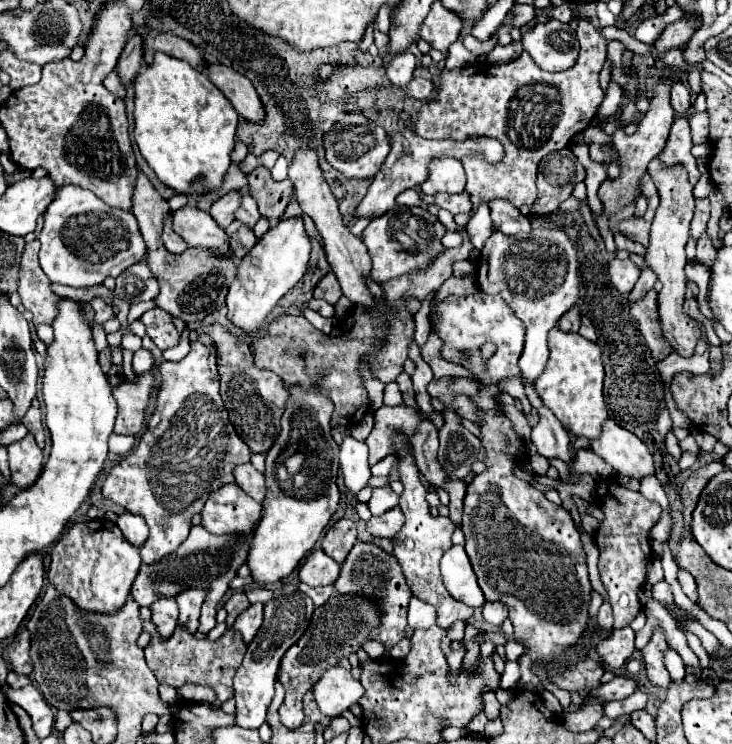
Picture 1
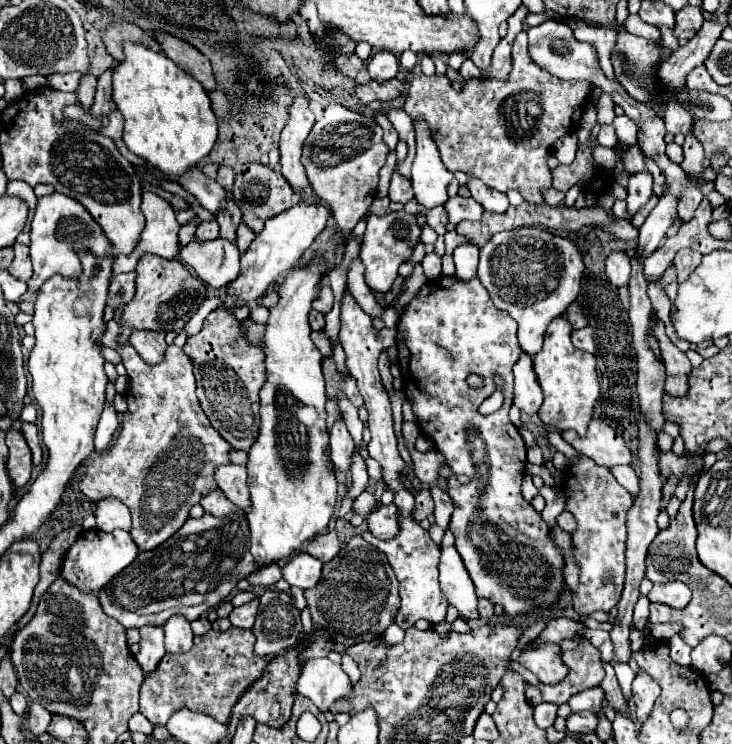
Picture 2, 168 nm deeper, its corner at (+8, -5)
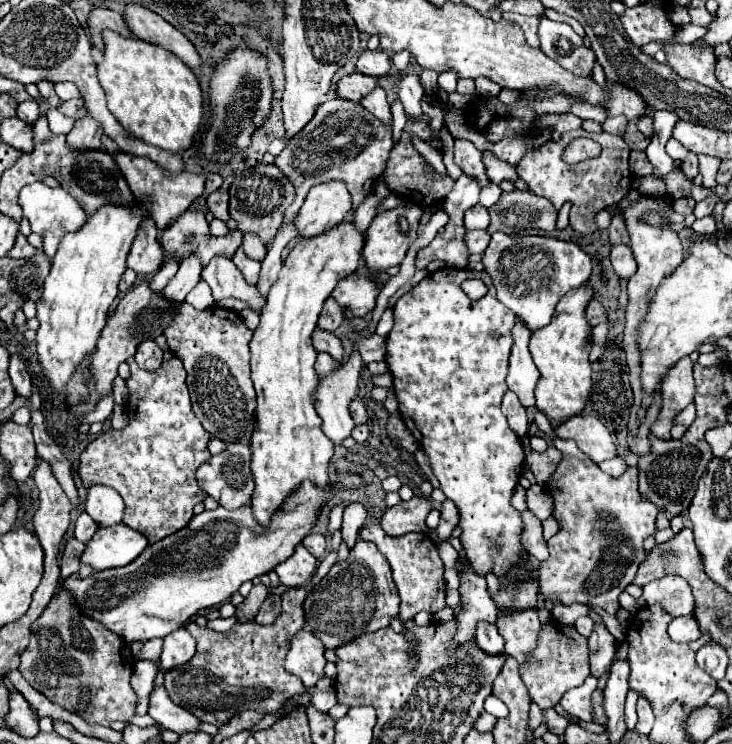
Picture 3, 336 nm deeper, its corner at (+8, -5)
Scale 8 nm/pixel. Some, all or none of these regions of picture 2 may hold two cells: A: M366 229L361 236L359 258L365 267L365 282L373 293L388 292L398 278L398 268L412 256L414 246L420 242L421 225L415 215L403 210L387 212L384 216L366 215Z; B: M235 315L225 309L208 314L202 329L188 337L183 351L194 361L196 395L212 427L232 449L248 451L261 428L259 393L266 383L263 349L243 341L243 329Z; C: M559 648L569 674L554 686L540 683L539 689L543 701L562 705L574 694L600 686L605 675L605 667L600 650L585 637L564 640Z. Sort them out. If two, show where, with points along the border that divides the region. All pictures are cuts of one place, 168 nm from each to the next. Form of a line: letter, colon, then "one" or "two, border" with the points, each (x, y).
A: one
B: one
C: one

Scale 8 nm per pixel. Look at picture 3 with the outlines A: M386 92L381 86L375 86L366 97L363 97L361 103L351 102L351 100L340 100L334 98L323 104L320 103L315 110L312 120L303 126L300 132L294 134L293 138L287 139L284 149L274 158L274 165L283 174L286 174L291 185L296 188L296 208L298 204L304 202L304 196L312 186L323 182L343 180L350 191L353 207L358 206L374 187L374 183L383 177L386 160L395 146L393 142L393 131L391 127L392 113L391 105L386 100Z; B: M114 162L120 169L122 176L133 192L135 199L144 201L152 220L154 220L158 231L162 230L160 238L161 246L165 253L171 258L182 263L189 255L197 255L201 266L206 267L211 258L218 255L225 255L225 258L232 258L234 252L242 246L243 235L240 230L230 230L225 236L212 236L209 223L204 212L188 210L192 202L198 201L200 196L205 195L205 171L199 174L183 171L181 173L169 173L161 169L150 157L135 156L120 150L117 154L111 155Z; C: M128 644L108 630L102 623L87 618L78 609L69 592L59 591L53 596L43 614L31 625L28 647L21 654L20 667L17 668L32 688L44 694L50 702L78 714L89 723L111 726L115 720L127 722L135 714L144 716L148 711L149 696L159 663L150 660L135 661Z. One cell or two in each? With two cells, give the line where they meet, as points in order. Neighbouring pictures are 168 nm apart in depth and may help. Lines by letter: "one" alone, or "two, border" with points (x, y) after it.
A: two, border (361, 103), (363, 107), (381, 121), (390, 125)
B: two, border (188, 210), (176, 217), (163, 231)
C: two, border (135, 661), (129, 679), (129, 686), (136, 695), (135, 713)

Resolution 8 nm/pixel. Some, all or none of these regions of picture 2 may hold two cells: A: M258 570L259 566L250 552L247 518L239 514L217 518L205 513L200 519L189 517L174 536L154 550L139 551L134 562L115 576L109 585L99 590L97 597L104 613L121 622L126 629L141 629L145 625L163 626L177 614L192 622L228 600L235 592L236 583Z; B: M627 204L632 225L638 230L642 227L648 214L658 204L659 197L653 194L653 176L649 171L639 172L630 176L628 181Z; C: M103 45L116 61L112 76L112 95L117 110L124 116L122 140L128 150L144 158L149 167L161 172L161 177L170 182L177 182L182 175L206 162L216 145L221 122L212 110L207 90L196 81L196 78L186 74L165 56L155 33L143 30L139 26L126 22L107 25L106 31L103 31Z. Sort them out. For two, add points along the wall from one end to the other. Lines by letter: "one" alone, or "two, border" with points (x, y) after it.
A: one
B: two, border (652, 193), (642, 205), (632, 217)
C: two, border (162, 53), (141, 43), (127, 41), (122, 46), (124, 57), (121, 61), (116, 62)

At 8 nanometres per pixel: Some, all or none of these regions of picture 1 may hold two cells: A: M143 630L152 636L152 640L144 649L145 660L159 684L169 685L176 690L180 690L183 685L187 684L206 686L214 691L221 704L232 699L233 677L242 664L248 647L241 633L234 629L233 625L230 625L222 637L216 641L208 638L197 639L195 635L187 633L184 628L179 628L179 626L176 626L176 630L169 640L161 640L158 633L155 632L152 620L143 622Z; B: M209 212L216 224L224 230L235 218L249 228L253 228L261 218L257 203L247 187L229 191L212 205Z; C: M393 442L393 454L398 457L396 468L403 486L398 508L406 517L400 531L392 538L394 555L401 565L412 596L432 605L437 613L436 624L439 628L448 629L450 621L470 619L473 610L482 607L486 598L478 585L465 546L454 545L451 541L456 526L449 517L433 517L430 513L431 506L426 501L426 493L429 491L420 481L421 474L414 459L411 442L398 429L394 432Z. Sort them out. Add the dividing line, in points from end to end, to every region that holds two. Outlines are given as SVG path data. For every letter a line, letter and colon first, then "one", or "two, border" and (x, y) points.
A: one
B: two, border (239, 190), (240, 202), (235, 211), (235, 217)
C: two, border (453, 544), (439, 560), (441, 579), (447, 592), (455, 600), (473, 609)

